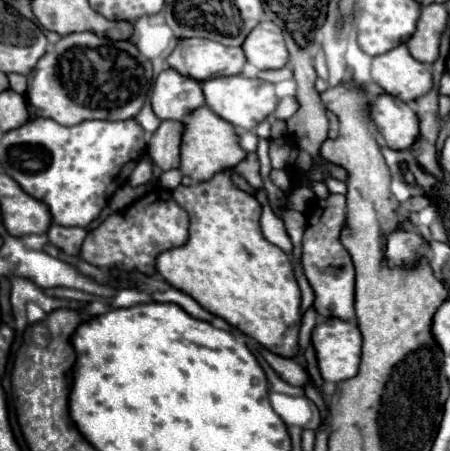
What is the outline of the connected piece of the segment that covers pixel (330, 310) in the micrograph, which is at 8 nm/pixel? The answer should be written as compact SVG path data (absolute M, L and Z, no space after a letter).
M330 193L326 199L310 203L308 227L302 239L302 265L310 285L316 291L314 307L324 317L340 317L354 321L354 265L350 253L340 243L340 231L346 221L346 197Z

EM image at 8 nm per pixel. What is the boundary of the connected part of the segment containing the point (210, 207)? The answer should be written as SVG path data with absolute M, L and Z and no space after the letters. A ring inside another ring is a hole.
M218 173L210 181L190 187L180 185L172 197L190 215L190 239L182 247L160 253L156 269L164 281L188 293L198 305L238 327L268 351L294 359L300 351L300 287L290 257L262 235L262 205L256 197L236 189L228 173Z

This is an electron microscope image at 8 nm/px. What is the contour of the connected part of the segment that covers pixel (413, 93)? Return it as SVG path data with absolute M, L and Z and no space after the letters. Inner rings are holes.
M406 45L374 57L372 79L388 93L406 103L422 97L432 89L432 71L428 65L416 61Z

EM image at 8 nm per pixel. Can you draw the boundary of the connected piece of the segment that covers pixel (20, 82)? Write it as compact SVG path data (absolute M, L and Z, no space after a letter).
M10 73L10 75L8 75L8 79L10 79L10 87L12 87L12 91L16 91L16 93L20 93L20 95L24 95L24 93L26 93L26 87L28 87L28 79L26 79L24 75L18 75L18 73Z

